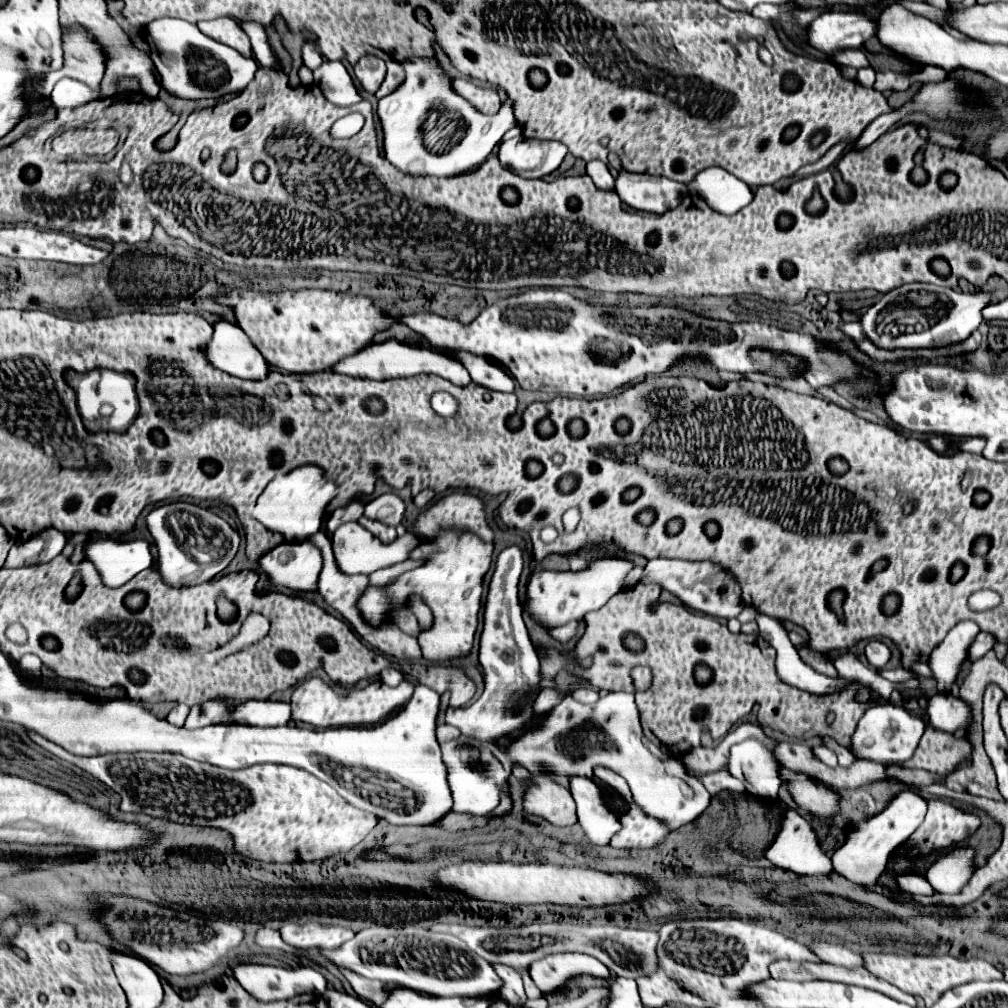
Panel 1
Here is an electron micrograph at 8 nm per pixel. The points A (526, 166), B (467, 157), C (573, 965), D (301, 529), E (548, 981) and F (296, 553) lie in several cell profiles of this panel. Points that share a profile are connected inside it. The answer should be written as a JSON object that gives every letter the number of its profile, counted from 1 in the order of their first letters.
{"A":1,"B":2,"C":3,"D":4,"E":3,"F":5}

